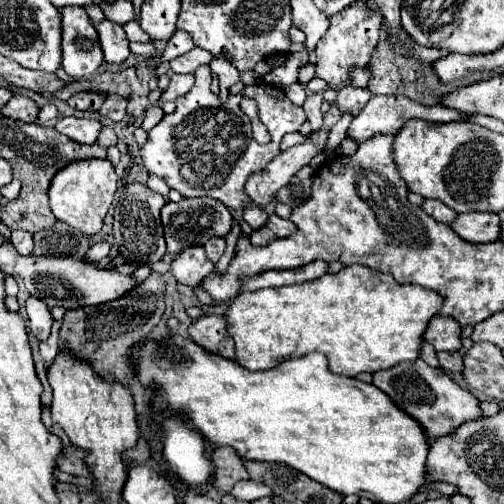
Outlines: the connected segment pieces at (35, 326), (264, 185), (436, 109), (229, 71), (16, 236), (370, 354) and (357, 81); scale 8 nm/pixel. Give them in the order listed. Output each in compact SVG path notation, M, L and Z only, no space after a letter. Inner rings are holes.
M30 296L26 300L26 312L28 312L28 320L30 320L30 332L38 340L46 340L50 336L50 328L52 328L52 314L50 314L48 306L44 302L40 302L38 298Z
M320 128L310 136L306 136L306 142L280 152L272 160L272 164L268 164L264 170L248 178L246 194L260 206L272 202L276 192L282 186L286 186L302 166L306 166L316 154L322 152L326 140L328 140L328 128Z
M372 96L368 100L368 104L360 110L358 116L354 116L350 128L348 128L348 138L354 142L366 142L368 138L376 136L376 134L390 134L396 136L398 130L410 120L410 118L422 118L422 120L430 120L430 122L454 122L460 120L460 112L446 108L446 106L424 106L420 102L412 102L410 98L404 96Z
M212 60L210 68L218 76L218 82L220 82L220 92L218 95L220 96L220 102L225 102L230 86L240 82L240 72L232 64L228 64L226 60Z
M12 230L10 242L16 246L16 250L18 250L22 256L30 256L32 250L34 250L34 238L32 238L32 234L26 232L26 230Z
M356 264L304 284L242 292L232 300L224 318L228 322L228 334L236 342L236 362L250 372L268 370L282 360L298 358L308 352L322 352L334 374L358 376L360 372L378 372L392 368L398 362L416 360L428 320L440 310L440 306L442 296L434 290L414 284L396 284L388 274L378 274Z
M354 68L350 72L350 78L352 78L352 86L366 88L368 86L368 80L370 80L370 70L368 68Z

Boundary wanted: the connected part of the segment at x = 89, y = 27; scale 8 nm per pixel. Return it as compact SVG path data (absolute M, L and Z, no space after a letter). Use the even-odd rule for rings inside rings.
M78 6L60 10L62 14L62 68L72 78L90 76L102 64L102 50L96 28Z

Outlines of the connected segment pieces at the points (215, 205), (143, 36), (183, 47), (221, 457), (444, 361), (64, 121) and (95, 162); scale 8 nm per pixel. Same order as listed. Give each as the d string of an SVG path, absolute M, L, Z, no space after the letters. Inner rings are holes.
M182 198L180 202L166 202L160 212L160 220L170 254L178 254L192 246L204 246L212 236L226 236L232 226L230 210L214 198Z
M136 20L128 22L128 24L124 26L124 30L130 42L150 42L150 36L140 28L140 24L138 24Z
M176 30L174 36L172 36L172 38L168 40L168 44L166 44L166 50L164 50L164 54L162 54L162 60L170 62L170 60L174 60L176 56L182 56L182 54L190 52L192 48L194 48L192 38L190 38L188 34L184 34L182 30Z
M218 446L212 452L212 464L214 464L214 474L212 474L212 486L222 492L230 492L232 486L238 480L246 480L248 474L242 466L240 456L236 450L230 446Z
M438 352L438 362L444 372L460 372L462 370L462 354L460 352Z
M66 116L66 118L58 118L58 122L54 124L54 128L56 128L56 132L72 138L74 142L94 144L96 138L98 138L98 132L102 128L102 124L96 118Z
M84 158L80 162L70 162L64 170L60 170L52 182L50 182L50 208L54 216L68 226L84 232L84 234L96 234L102 228L104 216L114 200L118 174L108 158Z

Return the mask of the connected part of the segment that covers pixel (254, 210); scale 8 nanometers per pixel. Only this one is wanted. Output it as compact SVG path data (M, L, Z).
M248 206L248 208L246 208L246 214L244 214L244 220L246 220L254 230L258 230L260 226L266 224L268 212L266 212L264 208L260 208L260 206Z

